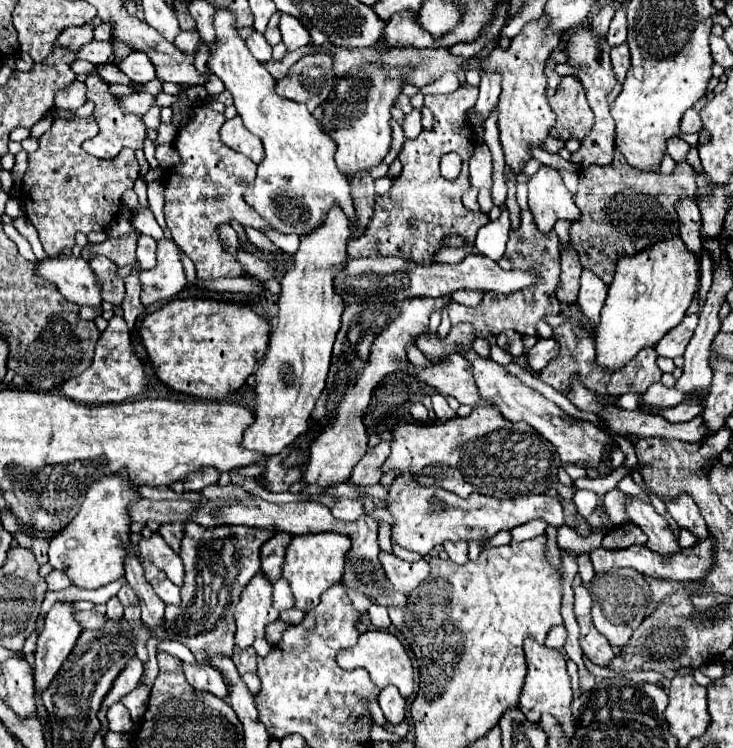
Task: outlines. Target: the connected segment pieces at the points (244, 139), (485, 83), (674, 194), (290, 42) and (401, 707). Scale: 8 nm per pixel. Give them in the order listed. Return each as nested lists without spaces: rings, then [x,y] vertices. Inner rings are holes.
[[[239,116],[227,120],[219,134],[221,134],[221,142],[231,150],[247,156],[255,164],[263,160],[263,144],[259,144],[259,138],[247,132],[247,128],[243,128],[243,122],[239,120]]]
[[[481,72],[481,84],[479,84],[479,100],[475,104],[481,118],[487,118],[491,114],[491,108],[497,104],[501,94],[501,76],[499,72]]]
[[[615,162],[601,174],[581,174],[575,204],[583,212],[583,220],[571,226],[573,248],[583,268],[595,272],[607,286],[613,282],[619,258],[631,256],[657,242],[679,236],[677,202],[701,200],[695,172],[687,162],[679,162],[671,176],[661,172],[635,172],[627,162]]]
[[[281,14],[279,16],[279,30],[281,30],[283,44],[287,46],[287,50],[295,50],[295,48],[301,48],[307,42],[311,42],[311,36],[307,36],[307,30],[303,28],[303,24],[299,20],[295,20],[293,16]]]
[[[383,688],[379,694],[379,706],[383,716],[391,724],[401,724],[405,718],[405,698],[399,694],[397,688]]]

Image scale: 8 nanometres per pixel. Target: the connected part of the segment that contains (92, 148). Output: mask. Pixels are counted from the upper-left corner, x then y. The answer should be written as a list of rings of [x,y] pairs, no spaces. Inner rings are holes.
[[[87,76],[85,86],[87,86],[87,100],[91,100],[91,102],[95,104],[93,118],[95,118],[97,124],[99,124],[99,134],[83,144],[85,152],[89,152],[89,154],[95,156],[95,158],[113,160],[115,156],[119,156],[119,152],[121,152],[123,148],[141,150],[141,148],[143,148],[143,142],[145,142],[145,138],[147,138],[147,126],[143,124],[143,116],[123,112],[123,110],[119,108],[117,96],[109,92],[109,84],[107,84],[107,82],[103,82],[103,80],[99,80],[99,78]]]

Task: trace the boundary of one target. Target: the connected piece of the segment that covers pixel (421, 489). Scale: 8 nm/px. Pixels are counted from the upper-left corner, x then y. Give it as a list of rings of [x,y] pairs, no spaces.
[[[409,474],[397,476],[385,498],[387,510],[393,514],[395,526],[391,528],[391,542],[417,554],[429,554],[437,544],[445,540],[487,540],[501,530],[513,530],[529,520],[545,520],[549,526],[563,526],[563,510],[557,498],[539,494],[513,500],[497,500],[479,492],[459,498],[457,494],[439,486],[421,486]]]

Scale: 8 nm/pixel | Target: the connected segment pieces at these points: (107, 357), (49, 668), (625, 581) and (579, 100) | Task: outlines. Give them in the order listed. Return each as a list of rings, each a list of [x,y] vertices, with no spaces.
[[[115,314],[109,320],[109,326],[105,332],[101,332],[99,342],[95,346],[95,360],[93,364],[77,378],[71,378],[63,382],[61,394],[67,398],[81,402],[81,404],[107,404],[107,402],[125,402],[127,398],[135,398],[139,394],[145,394],[149,390],[149,378],[143,370],[143,362],[137,356],[129,328],[123,320],[123,316]]]
[[[55,602],[47,612],[45,630],[37,638],[35,650],[35,688],[45,690],[53,680],[63,660],[71,654],[83,628],[75,620],[75,608],[71,602]]]
[[[617,568],[617,570],[605,572],[605,574],[593,576],[593,580],[589,582],[589,592],[593,596],[591,616],[593,616],[595,628],[609,640],[611,646],[617,646],[617,648],[627,646],[633,630],[645,618],[645,608],[651,598],[649,584],[643,580],[643,576],[637,570]]]
[[[563,76],[555,96],[551,98],[551,110],[557,114],[557,124],[551,130],[551,136],[569,140],[571,136],[583,138],[591,132],[593,116],[579,80]]]

